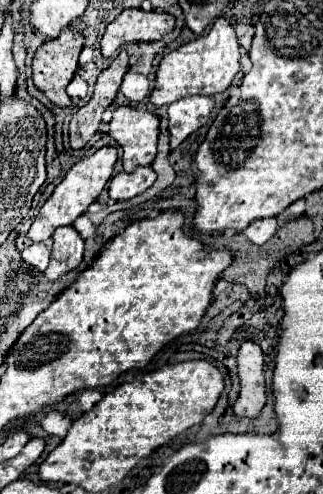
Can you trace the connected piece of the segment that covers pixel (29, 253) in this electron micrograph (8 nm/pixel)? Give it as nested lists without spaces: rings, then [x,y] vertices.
[[[45,240],[45,242],[37,242],[37,244],[31,244],[29,248],[25,248],[21,252],[23,260],[31,266],[35,266],[39,272],[45,272],[45,268],[49,266],[49,258],[51,258],[51,244],[53,240]]]

